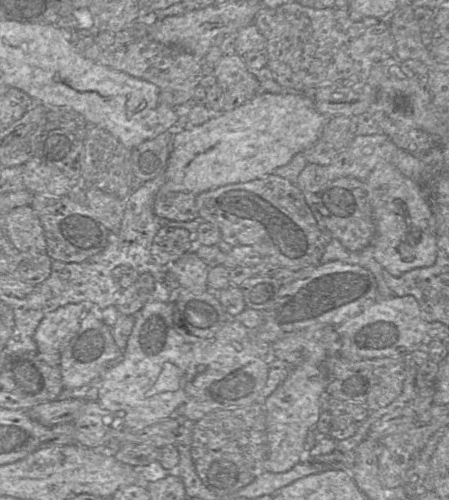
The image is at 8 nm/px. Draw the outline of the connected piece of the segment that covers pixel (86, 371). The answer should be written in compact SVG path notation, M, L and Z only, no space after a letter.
M87 313L59 359L63 388L74 389L96 382L102 378L106 364L119 358L120 355L120 349L114 342L111 328L97 319L93 313Z

